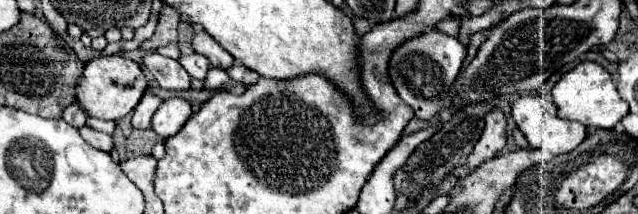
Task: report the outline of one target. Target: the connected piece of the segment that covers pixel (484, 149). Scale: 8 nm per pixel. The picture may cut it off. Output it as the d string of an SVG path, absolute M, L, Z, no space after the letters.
M493 109L487 113L485 117L485 129L481 133L481 139L475 145L473 155L469 157L465 167L459 167L453 171L455 177L463 177L469 171L473 171L475 167L479 167L483 161L493 159L507 143L507 121L501 109Z

